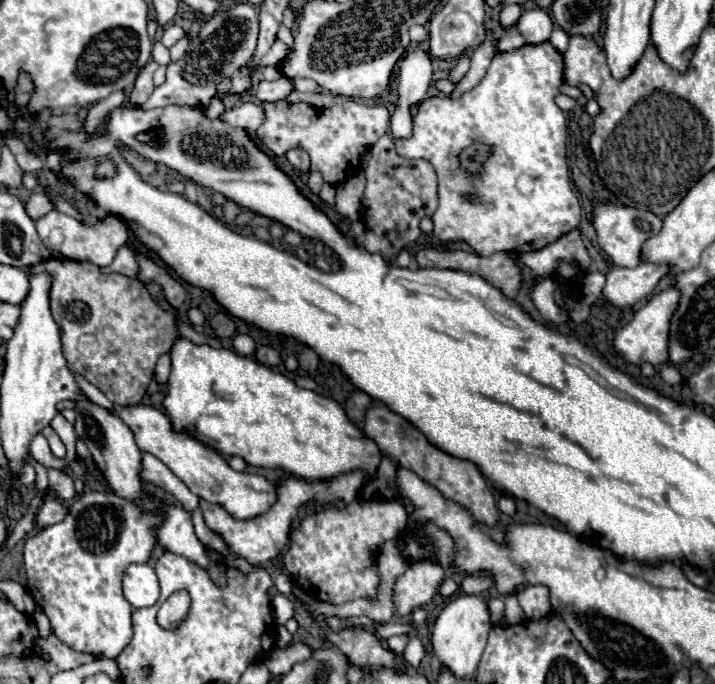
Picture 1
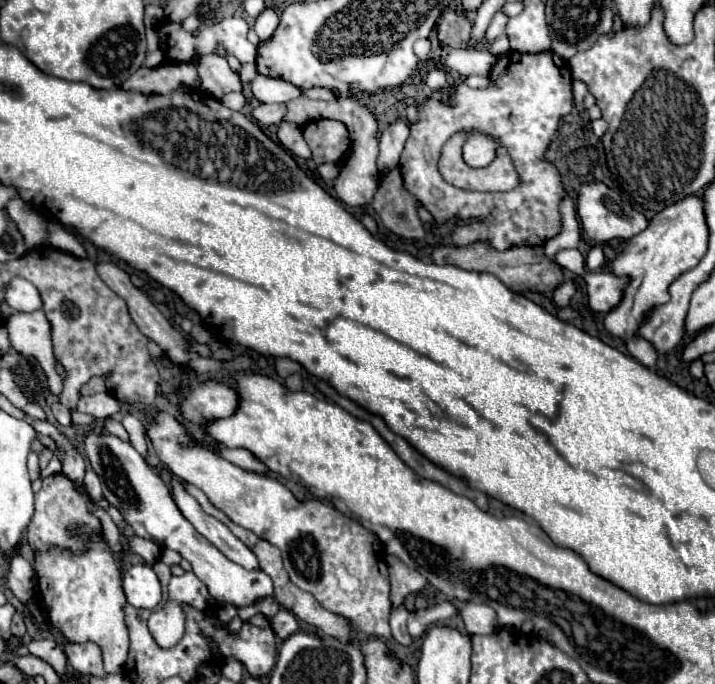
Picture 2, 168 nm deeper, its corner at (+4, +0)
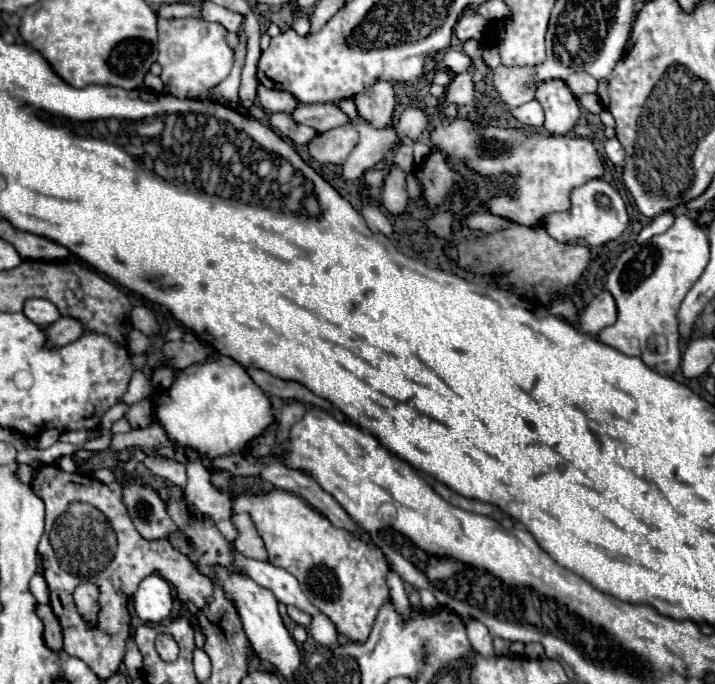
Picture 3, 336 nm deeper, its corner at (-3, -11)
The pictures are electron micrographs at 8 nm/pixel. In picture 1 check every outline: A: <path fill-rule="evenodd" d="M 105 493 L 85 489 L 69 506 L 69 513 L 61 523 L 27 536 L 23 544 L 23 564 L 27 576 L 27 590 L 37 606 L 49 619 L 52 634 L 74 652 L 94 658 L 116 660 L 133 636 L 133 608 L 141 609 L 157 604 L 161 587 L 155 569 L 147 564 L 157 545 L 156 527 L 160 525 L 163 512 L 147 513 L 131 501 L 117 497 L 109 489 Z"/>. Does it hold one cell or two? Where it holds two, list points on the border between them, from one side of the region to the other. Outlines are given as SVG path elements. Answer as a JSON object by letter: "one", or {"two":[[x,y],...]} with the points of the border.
{"A":{"two":[[146,563],[131,563],[122,575],[122,594],[133,607]]}}

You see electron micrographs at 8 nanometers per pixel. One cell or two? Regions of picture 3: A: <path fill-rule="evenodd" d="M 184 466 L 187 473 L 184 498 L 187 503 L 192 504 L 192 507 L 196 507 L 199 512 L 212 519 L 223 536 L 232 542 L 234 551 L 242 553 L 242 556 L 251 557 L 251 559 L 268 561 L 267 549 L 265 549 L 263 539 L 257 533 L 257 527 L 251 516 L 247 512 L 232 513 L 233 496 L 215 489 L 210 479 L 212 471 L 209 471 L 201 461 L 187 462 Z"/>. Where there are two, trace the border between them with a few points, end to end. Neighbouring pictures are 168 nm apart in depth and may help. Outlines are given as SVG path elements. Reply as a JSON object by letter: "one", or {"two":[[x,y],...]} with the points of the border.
{"A":{"two":[[232,513],[230,521],[236,530],[236,536],[232,543]]}}

